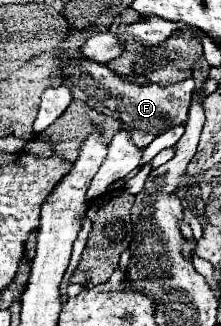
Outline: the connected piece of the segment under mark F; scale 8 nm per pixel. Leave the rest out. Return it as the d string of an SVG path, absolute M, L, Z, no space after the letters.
M65 60L61 64L61 72L67 74L65 80L73 84L75 100L83 100L93 110L125 124L133 132L131 138L139 148L147 148L159 134L187 122L193 88L195 88L193 78L177 82L173 86L137 86L133 82L123 80L121 76L117 76L117 72L93 60Z

